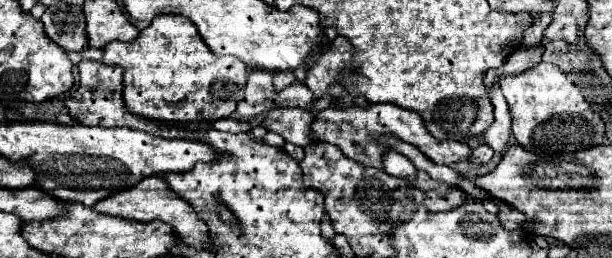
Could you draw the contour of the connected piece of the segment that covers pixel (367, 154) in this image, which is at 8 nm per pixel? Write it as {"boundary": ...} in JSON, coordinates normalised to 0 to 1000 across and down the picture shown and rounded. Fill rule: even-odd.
{"boundary":[[[601,403],[601,411],[569,411],[569,426],[562,426],[562,411],[542,411],[536,426],[523,426],[513,434],[513,473],[510,473],[510,550],[536,550],[546,558],[559,581],[559,597],[592,643],[608,643],[608,651],[624,651],[624,605],[637,581],[634,566],[627,566],[621,550],[624,527],[641,519],[647,535],[654,535],[657,550],[667,550],[673,566],[680,566],[696,612],[703,612],[712,636],[725,636],[725,643],[739,643],[742,628],[755,628],[768,605],[768,574],[761,558],[742,550],[742,543],[712,543],[699,519],[699,504],[693,496],[693,473],[686,457],[686,442],[673,434],[673,426],[660,426],[647,403]]]}

